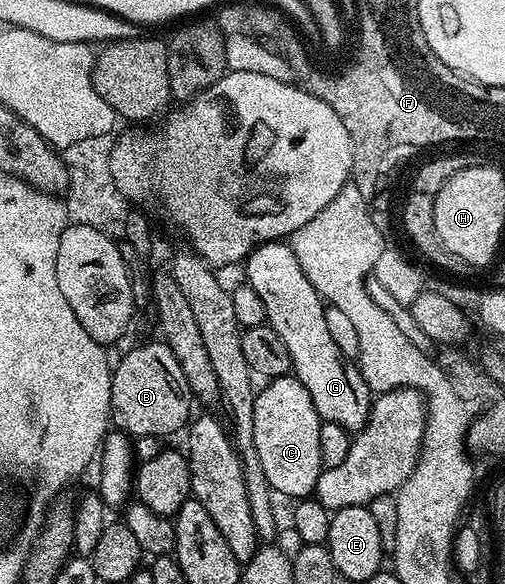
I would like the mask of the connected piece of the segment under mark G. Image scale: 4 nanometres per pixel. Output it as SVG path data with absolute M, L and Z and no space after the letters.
M289 242L262 243L246 256L244 266L245 282L250 283L256 293L260 293L260 301L264 301L266 310L266 323L280 337L280 341L284 341L290 354L292 374L300 381L300 385L304 385L304 389L308 389L308 397L312 397L312 405L316 405L318 418L327 423L338 423L351 433L361 431L369 421L372 402L370 386L358 372L357 362L346 359L340 349L336 349L336 341L332 341L332 333L328 333L328 321L324 321L324 300L312 281L304 277L304 269L300 269L300 261L296 261L296 253L290 248Z

